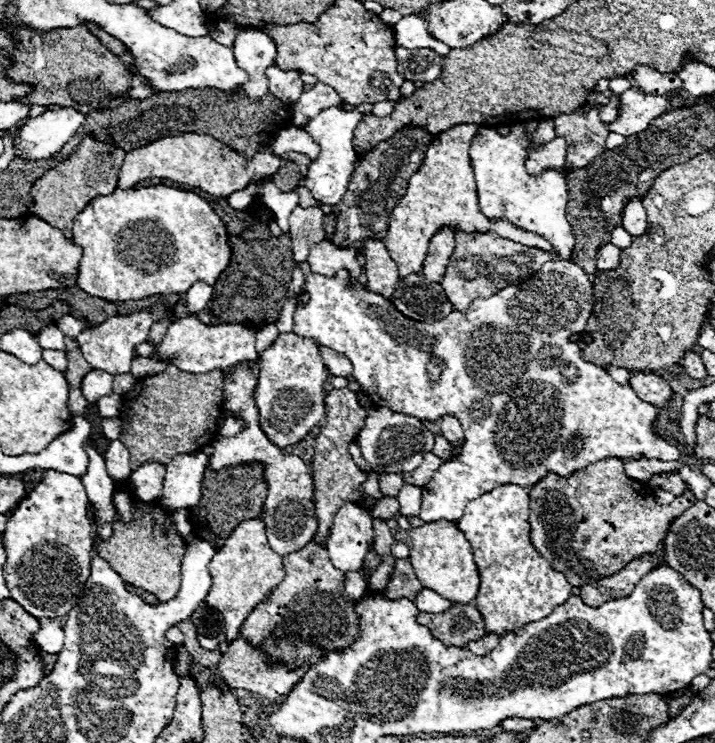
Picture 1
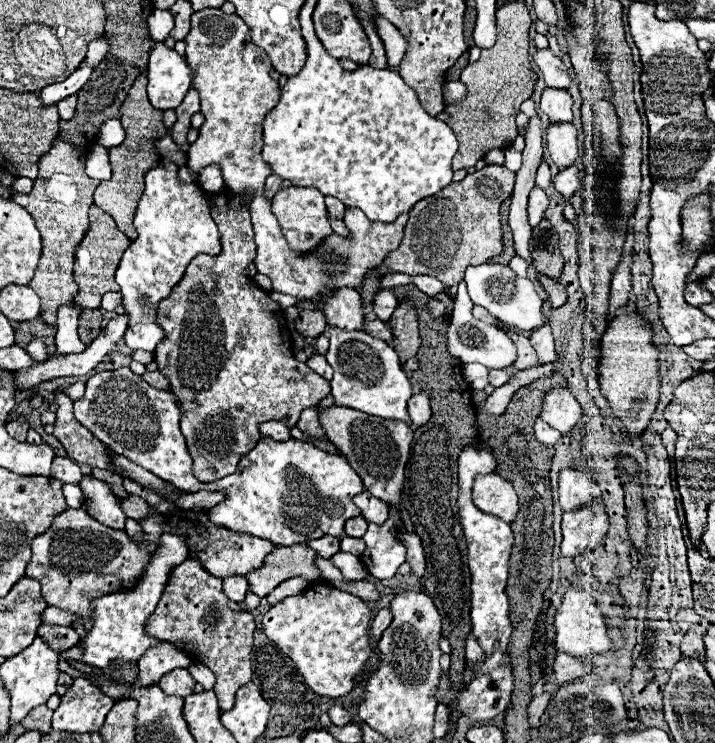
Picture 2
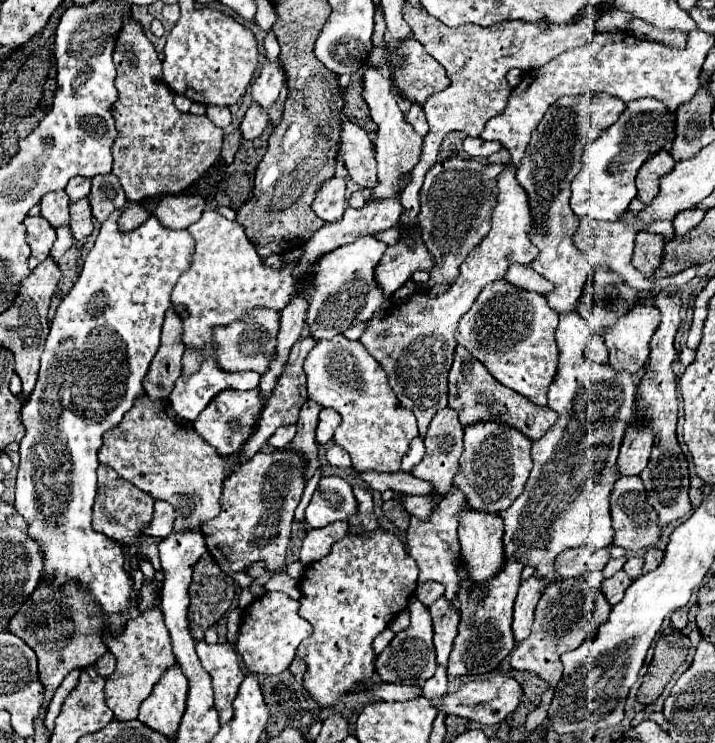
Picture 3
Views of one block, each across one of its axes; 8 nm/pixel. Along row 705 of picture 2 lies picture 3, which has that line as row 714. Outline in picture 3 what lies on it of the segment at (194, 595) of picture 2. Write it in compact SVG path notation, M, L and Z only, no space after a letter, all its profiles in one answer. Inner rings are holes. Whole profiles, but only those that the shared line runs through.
M204 640L196 644L196 652L198 652L198 658L202 660L202 666L212 676L214 704L220 714L220 724L226 724L234 714L232 702L238 694L240 682L244 680L238 654L232 644L210 646Z

